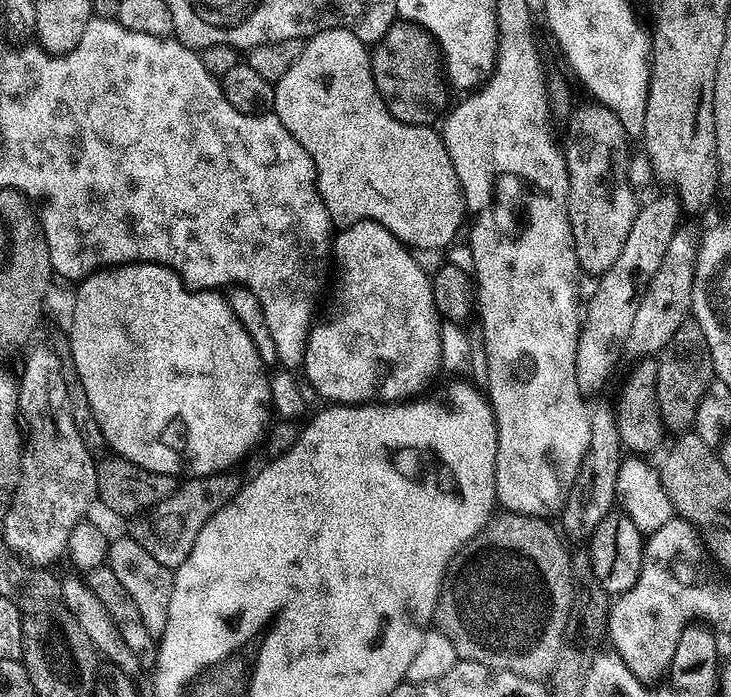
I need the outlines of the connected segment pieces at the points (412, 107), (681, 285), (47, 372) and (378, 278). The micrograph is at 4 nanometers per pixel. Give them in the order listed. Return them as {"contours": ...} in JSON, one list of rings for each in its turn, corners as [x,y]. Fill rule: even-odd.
{"contours":[[[[397,19],[384,37],[376,41],[370,55],[374,82],[390,114],[394,114],[398,122],[432,126],[445,115],[450,85],[445,76],[444,61],[436,39],[421,24]]],[[[687,226],[677,228],[674,238],[670,238],[670,247],[662,257],[662,266],[650,278],[650,286],[646,286],[646,294],[642,302],[638,302],[638,310],[630,329],[630,338],[626,338],[625,353],[635,358],[652,358],[659,354],[670,342],[674,330],[689,319],[692,311],[692,287],[694,286],[694,270],[696,269],[697,233],[692,233]]],[[[51,347],[36,348],[25,358],[18,383],[26,439],[20,481],[2,517],[2,542],[33,566],[52,566],[60,555],[67,553],[70,532],[89,515],[88,507],[97,499],[96,460],[70,419],[70,410],[66,410],[62,366]]],[[[359,220],[354,222],[354,226],[349,228],[339,229],[335,233],[334,239],[332,240],[332,256],[334,257],[334,268],[340,271],[340,281],[336,284],[336,304],[340,307],[340,313],[337,314],[333,320],[328,320],[325,324],[320,324],[320,322],[313,323],[312,332],[308,335],[308,341],[306,342],[306,354],[304,355],[304,363],[302,365],[302,376],[304,372],[303,379],[309,380],[312,383],[312,388],[317,392],[318,395],[324,399],[324,402],[331,402],[332,404],[346,404],[349,406],[359,406],[362,404],[399,404],[401,402],[407,402],[413,398],[419,397],[421,394],[427,393],[429,391],[428,383],[435,378],[436,375],[441,375],[442,369],[440,367],[440,359],[442,358],[442,338],[440,337],[440,325],[442,323],[442,317],[439,312],[437,312],[436,307],[434,306],[434,294],[432,293],[432,278],[431,275],[426,271],[424,273],[424,268],[415,260],[412,256],[413,253],[410,251],[408,245],[402,243],[398,238],[394,238],[394,234],[390,234],[390,230],[386,230],[386,226],[382,226],[378,222],[373,220]]]]}

